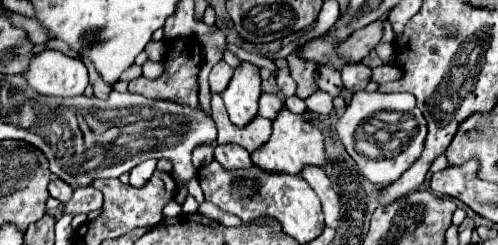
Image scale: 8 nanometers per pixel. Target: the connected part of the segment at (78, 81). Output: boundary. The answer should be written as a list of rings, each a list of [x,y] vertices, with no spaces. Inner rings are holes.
[[[44,50],[32,56],[22,78],[34,92],[44,96],[80,96],[88,86],[84,62],[58,50]]]

